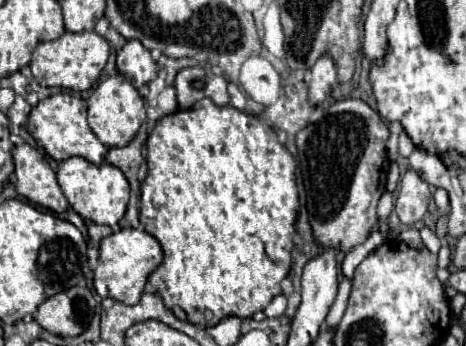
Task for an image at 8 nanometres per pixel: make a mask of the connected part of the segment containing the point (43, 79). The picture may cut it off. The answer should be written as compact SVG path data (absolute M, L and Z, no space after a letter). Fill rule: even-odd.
M64 32L60 38L50 40L50 42L40 42L34 52L32 52L32 74L34 80L42 86L58 86L58 88L68 88L68 90L88 90L98 76L102 74L106 60L110 54L108 40L100 34L92 32Z

